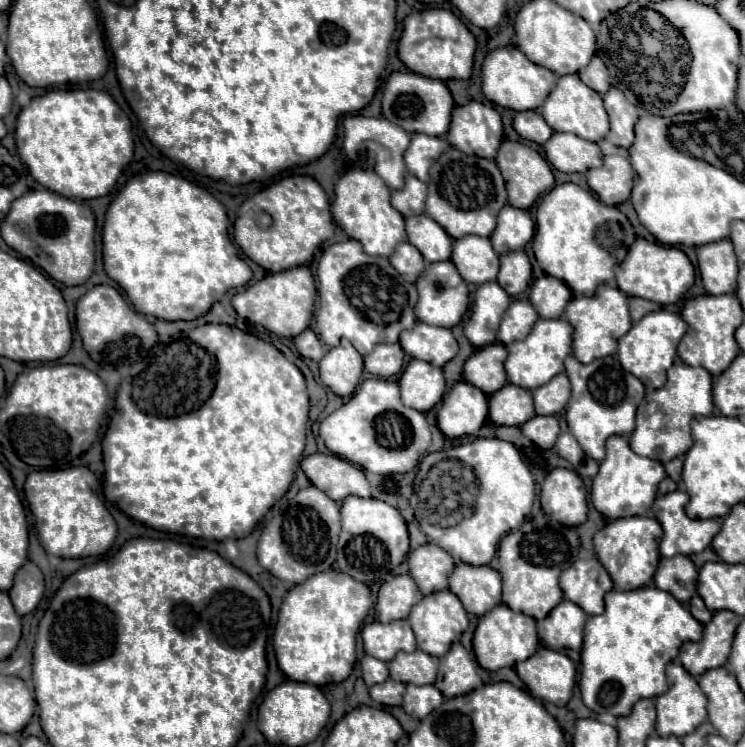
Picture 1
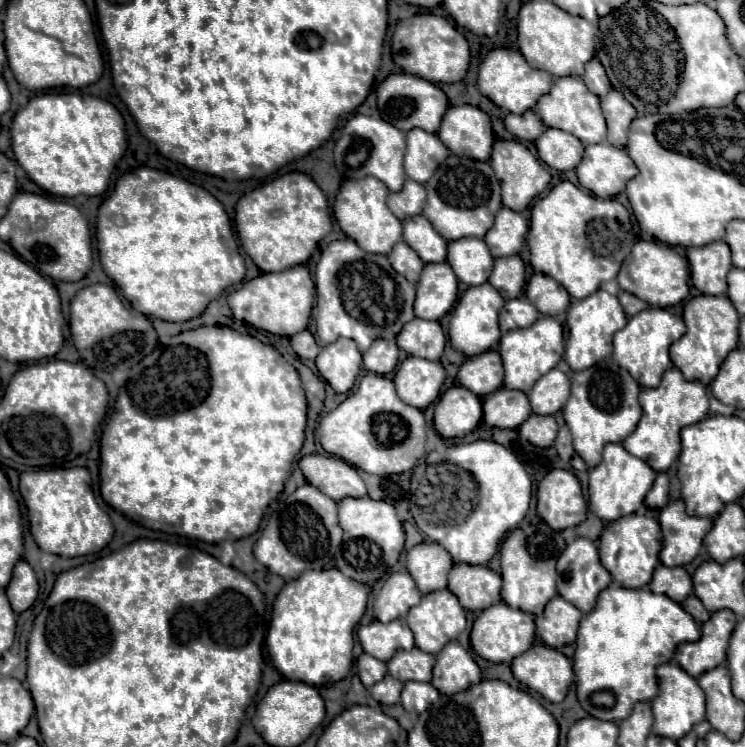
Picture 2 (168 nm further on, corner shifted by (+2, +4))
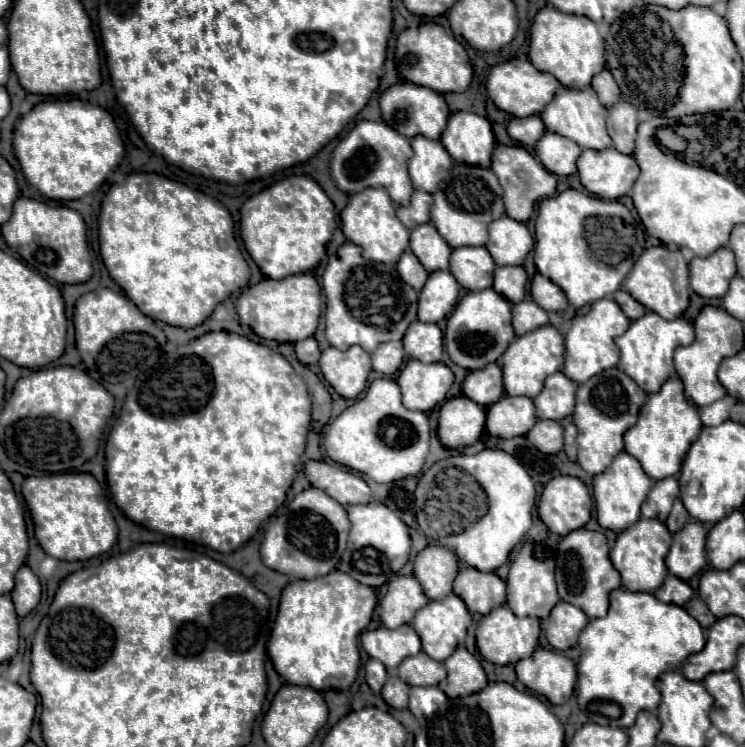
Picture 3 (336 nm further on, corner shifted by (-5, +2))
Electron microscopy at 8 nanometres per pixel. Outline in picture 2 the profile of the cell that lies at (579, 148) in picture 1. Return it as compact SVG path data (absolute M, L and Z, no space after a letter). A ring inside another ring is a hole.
M547 128L539 140L535 140L537 154L539 158L549 166L559 172L573 170L581 156L583 156L583 144L579 138L573 134L567 134L563 130Z

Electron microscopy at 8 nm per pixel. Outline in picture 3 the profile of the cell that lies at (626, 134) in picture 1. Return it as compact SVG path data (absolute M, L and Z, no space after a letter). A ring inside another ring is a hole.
M620 100L608 110L608 134L618 152L622 154L634 152L636 126L638 126L638 110L630 102Z

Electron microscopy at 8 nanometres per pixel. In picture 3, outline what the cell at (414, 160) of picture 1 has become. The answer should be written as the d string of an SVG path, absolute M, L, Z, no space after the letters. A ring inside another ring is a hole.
M414 136L410 140L414 156L408 162L408 172L414 188L434 194L438 182L446 178L452 168L452 158L440 140L430 140L426 136Z

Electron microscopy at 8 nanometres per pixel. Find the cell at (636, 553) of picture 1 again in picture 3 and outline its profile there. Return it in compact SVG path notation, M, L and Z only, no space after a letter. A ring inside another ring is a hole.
M640 518L636 524L622 530L616 538L614 548L610 550L610 560L622 576L622 584L630 592L654 592L666 578L668 570L664 558L672 546L672 534L660 520Z

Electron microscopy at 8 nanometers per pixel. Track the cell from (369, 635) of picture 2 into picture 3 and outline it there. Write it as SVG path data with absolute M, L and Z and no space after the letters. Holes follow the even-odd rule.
M410 624L394 630L384 626L376 630L366 630L360 634L360 642L362 648L372 658L380 660L386 668L394 668L402 662L402 658L420 652L420 638Z

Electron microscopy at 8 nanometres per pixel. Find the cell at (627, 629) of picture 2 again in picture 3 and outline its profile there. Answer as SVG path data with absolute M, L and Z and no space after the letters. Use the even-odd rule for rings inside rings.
M616 588L616 590L610 592L610 608L608 608L608 614L604 618L590 620L588 626L582 630L580 640L578 640L578 646L580 646L580 652L582 652L580 654L580 660L578 660L578 706L586 712L586 716L590 718L590 722L596 722L596 724L602 724L602 726L614 726L614 728L630 728L634 724L634 718L636 718L636 714L640 710L654 710L660 704L660 692L656 688L658 676L662 672L666 672L666 670L676 670L690 654L700 652L704 648L704 644L706 644L706 636L704 636L702 626L682 606L660 602L654 594L648 594L648 592L630 592L626 588Z

